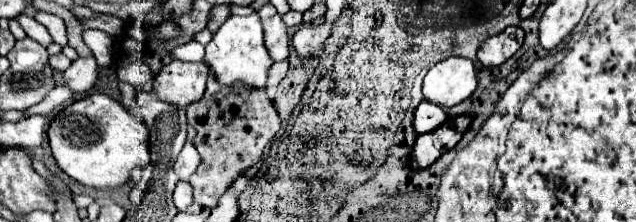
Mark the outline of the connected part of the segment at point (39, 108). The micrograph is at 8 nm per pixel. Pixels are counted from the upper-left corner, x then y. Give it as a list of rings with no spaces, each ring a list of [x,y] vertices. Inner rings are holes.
[[[60,85],[60,87],[54,87],[40,103],[36,103],[36,105],[32,105],[30,109],[26,109],[24,113],[24,117],[30,117],[30,115],[34,115],[34,113],[42,113],[42,115],[48,115],[56,105],[60,105],[60,103],[64,103],[66,99],[70,99],[72,97],[72,91],[66,87],[64,89],[64,85]]]

